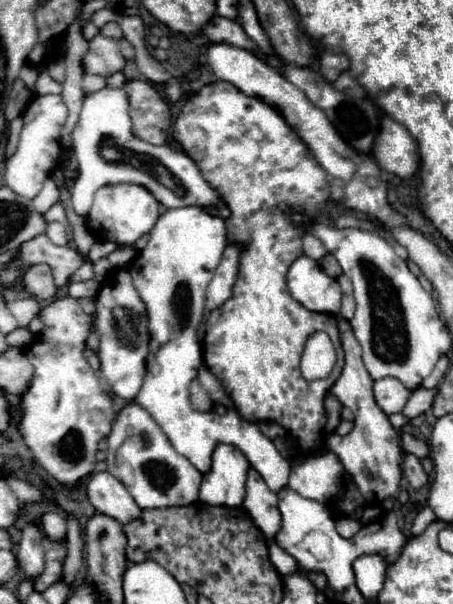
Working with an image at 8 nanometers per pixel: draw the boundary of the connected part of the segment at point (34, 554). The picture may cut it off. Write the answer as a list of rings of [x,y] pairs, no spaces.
[[[27,524],[23,528],[23,536],[19,542],[19,552],[17,552],[17,562],[29,580],[33,580],[35,576],[39,576],[43,572],[45,552],[43,552],[41,540],[43,540],[43,532],[37,524]]]

